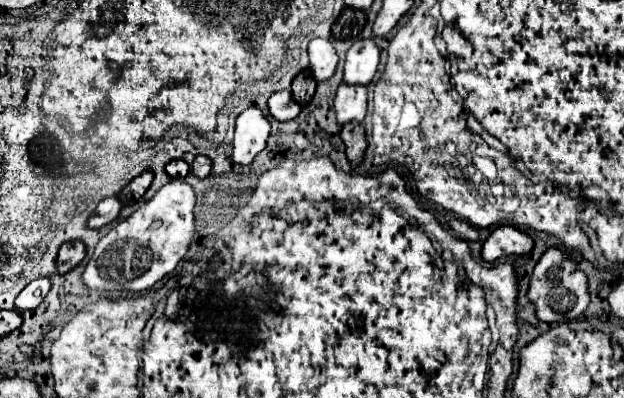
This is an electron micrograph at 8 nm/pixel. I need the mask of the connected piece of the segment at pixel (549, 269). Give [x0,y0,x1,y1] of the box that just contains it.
[528,248,590,322]

